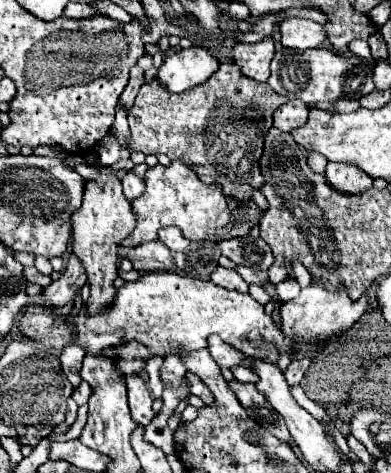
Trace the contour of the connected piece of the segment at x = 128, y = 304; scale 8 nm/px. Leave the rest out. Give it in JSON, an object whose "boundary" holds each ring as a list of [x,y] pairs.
{"boundary":[[[147,273],[139,281],[125,283],[117,291],[117,299],[107,313],[87,317],[85,313],[69,315],[69,319],[57,319],[39,301],[29,303],[25,315],[21,317],[21,329],[33,339],[39,339],[47,349],[65,347],[75,343],[71,339],[69,325],[77,327],[77,343],[89,351],[99,353],[105,347],[117,345],[121,339],[137,339],[151,349],[151,355],[171,355],[181,347],[201,349],[207,347],[207,337],[217,333],[225,343],[243,351],[243,355],[261,361],[279,361],[279,353],[291,357],[291,339],[283,333],[281,325],[275,323],[273,315],[267,315],[263,305],[257,303],[249,293],[229,291],[217,287],[211,281],[195,279],[179,273]]]}

